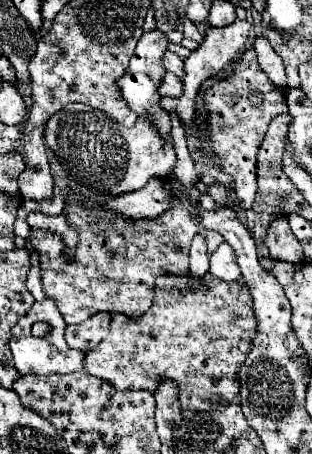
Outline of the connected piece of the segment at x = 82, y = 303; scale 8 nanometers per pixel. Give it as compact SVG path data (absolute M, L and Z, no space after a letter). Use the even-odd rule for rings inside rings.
M69 189L67 223L79 231L79 245L71 259L67 259L65 245L55 231L31 227L29 245L41 257L41 275L47 297L57 301L57 307L67 323L83 323L95 313L123 313L129 317L143 315L153 303L153 289L157 275L187 273L189 247L199 233L193 215L177 199L173 209L155 219L137 222L123 219L109 211L103 203L97 205Z

